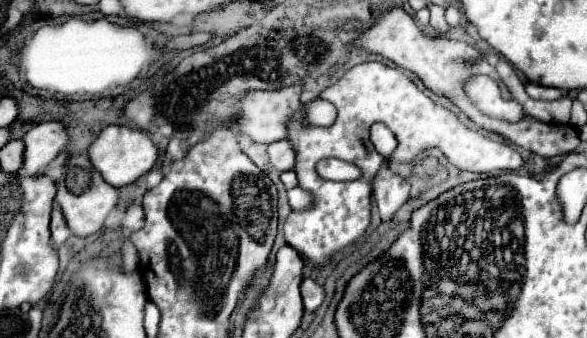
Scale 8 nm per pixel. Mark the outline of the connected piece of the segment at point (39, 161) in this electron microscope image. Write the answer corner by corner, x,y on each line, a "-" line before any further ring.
41,122
27,130
21,140
25,144
23,172
33,176
67,146
67,132
61,122

